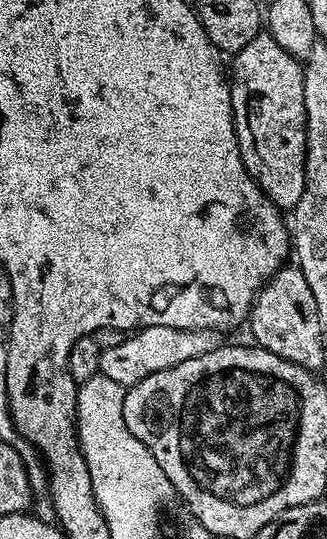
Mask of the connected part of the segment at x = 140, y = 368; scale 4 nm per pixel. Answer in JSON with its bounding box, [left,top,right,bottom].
[100,326,221,388]

